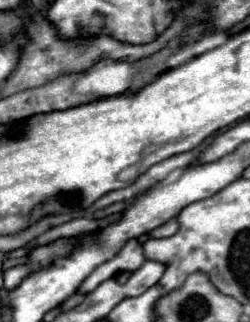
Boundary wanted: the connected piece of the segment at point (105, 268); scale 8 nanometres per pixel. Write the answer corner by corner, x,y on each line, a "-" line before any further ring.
128,240
126,246
124,246
112,260
100,264
100,266
92,272
92,276
88,276
88,278
82,282
82,286
80,286
78,292
88,294
88,292
92,292
98,284
102,284
104,280
108,280
108,278
112,278
112,276
116,276
116,274
120,274
120,272
124,272
124,270
134,272
134,270
138,270
144,262
146,262
146,258
144,258
144,252
142,252
142,246
138,244
138,240

